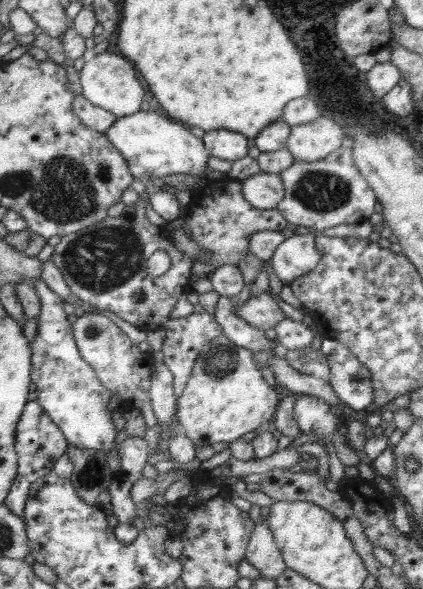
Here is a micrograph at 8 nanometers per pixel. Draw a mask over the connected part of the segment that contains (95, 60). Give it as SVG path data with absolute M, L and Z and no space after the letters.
M110 52L89 56L84 67L79 71L80 83L84 89L82 96L94 106L111 112L117 118L136 114L144 102L144 86L136 78L136 68L126 57Z

